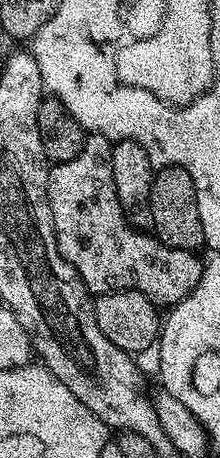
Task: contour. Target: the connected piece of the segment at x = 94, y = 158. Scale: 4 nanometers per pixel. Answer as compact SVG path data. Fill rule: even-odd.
M91 132L85 137L83 150L79 150L79 154L71 158L71 162L50 167L49 205L59 254L63 254L66 262L77 271L90 294L118 292L126 288L142 292L158 306L175 305L187 298L191 290L195 290L201 277L202 257L197 252L169 248L156 236L129 223L129 218L119 202L119 194L115 194L115 178L111 166L113 146L114 141L108 140L103 134Z

